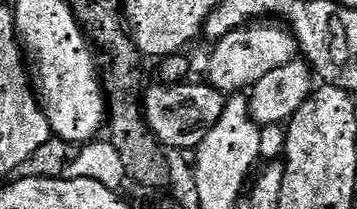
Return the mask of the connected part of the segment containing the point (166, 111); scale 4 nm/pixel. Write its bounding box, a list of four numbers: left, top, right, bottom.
[143,82,226,150]

